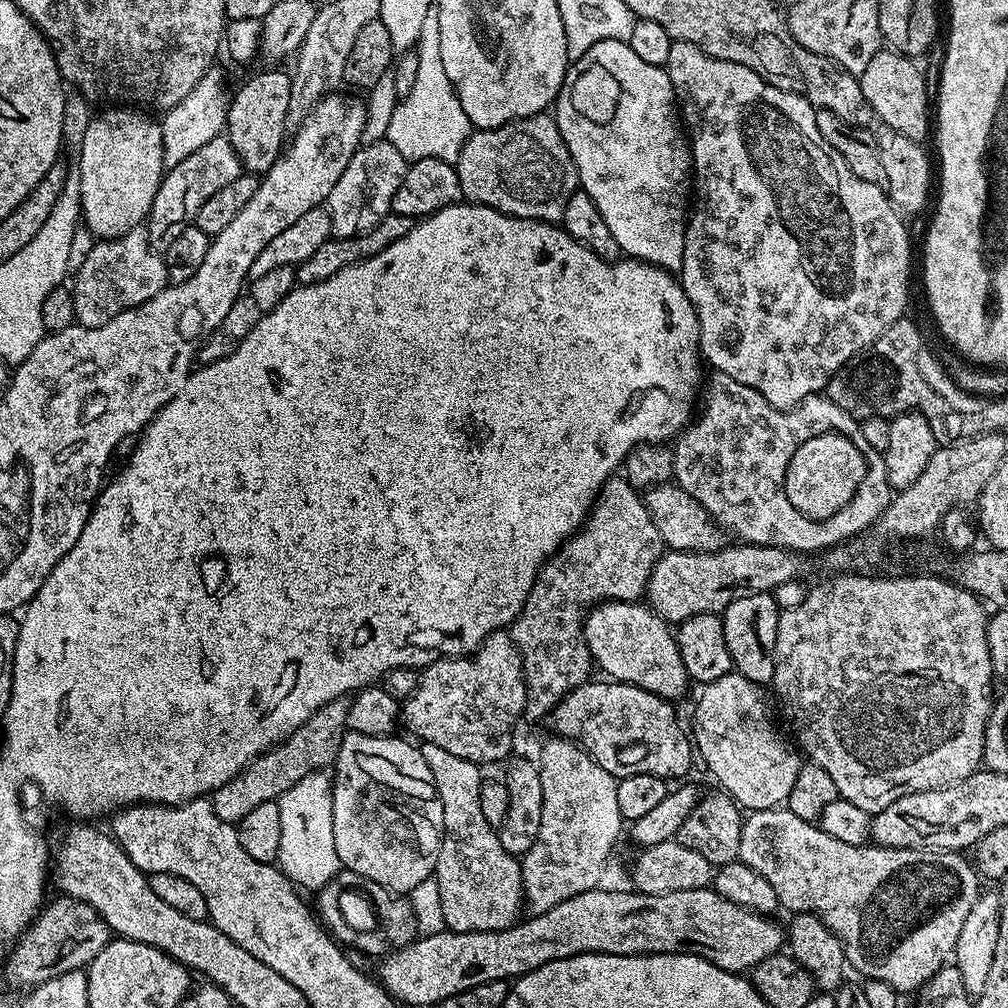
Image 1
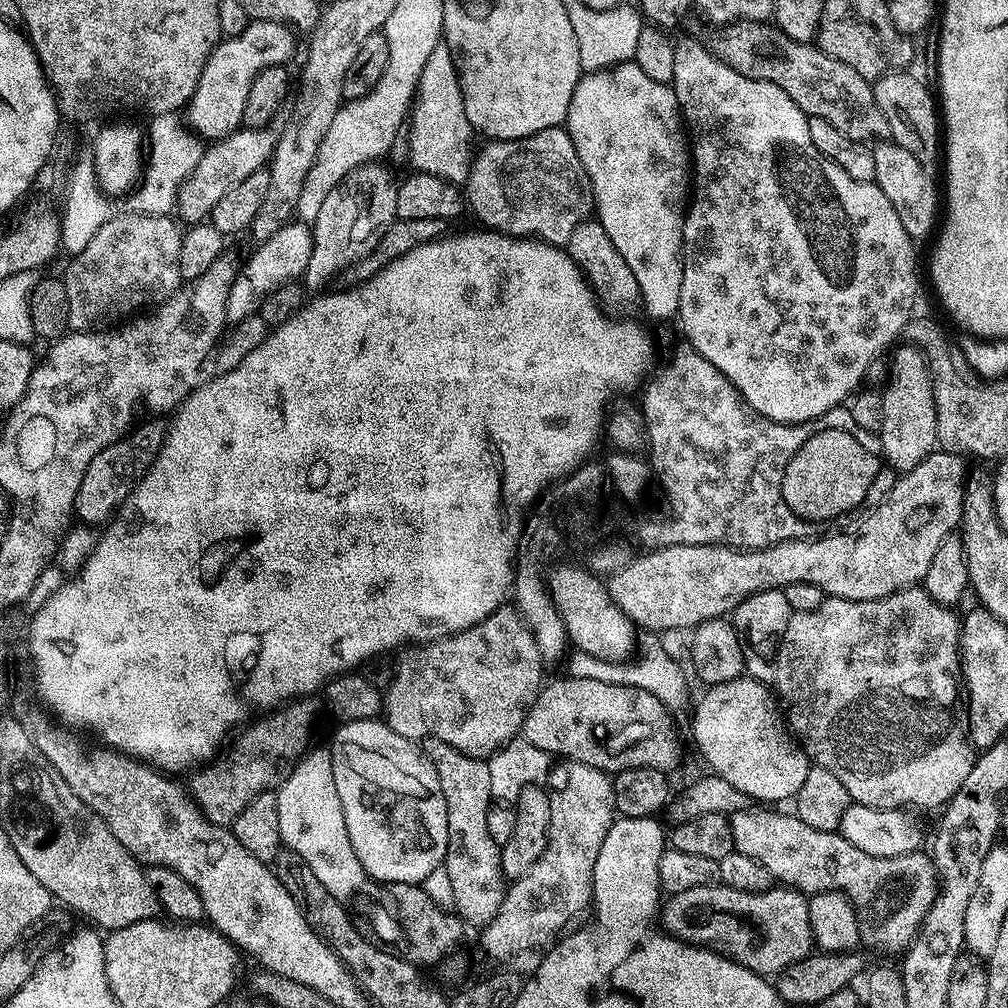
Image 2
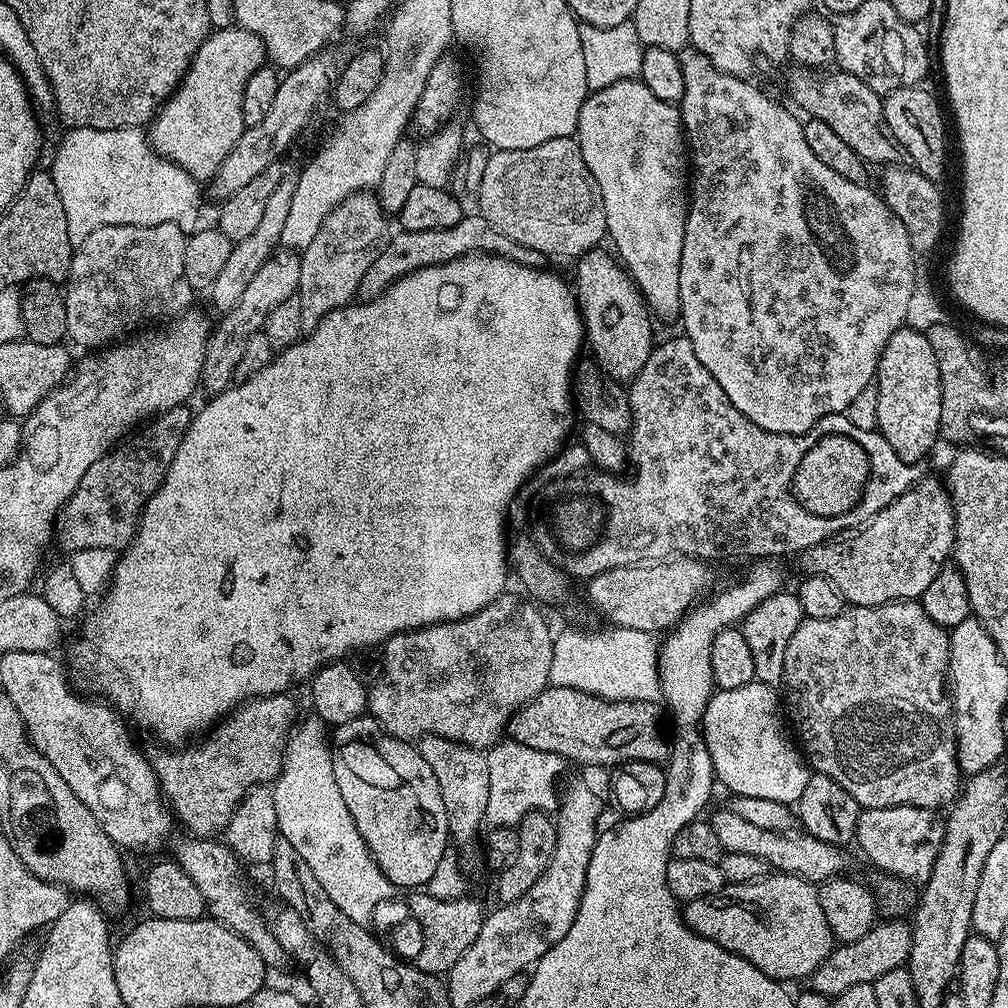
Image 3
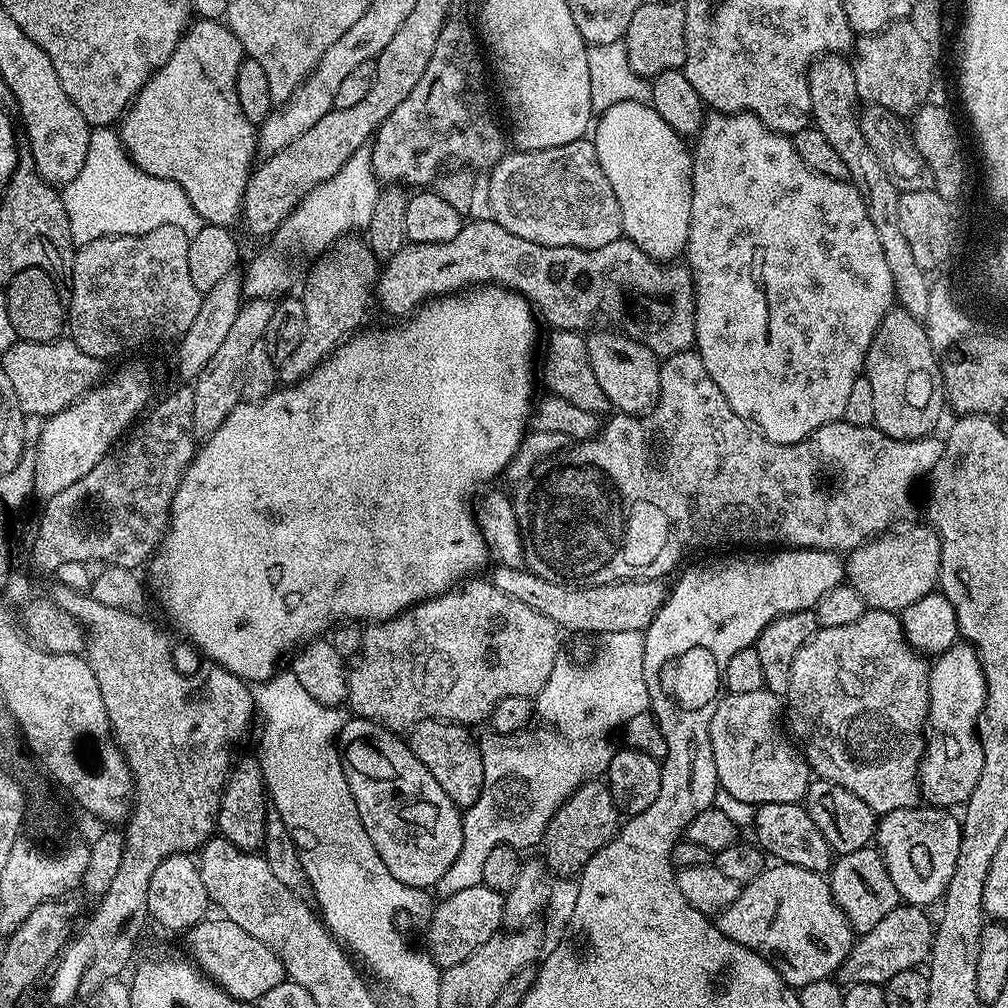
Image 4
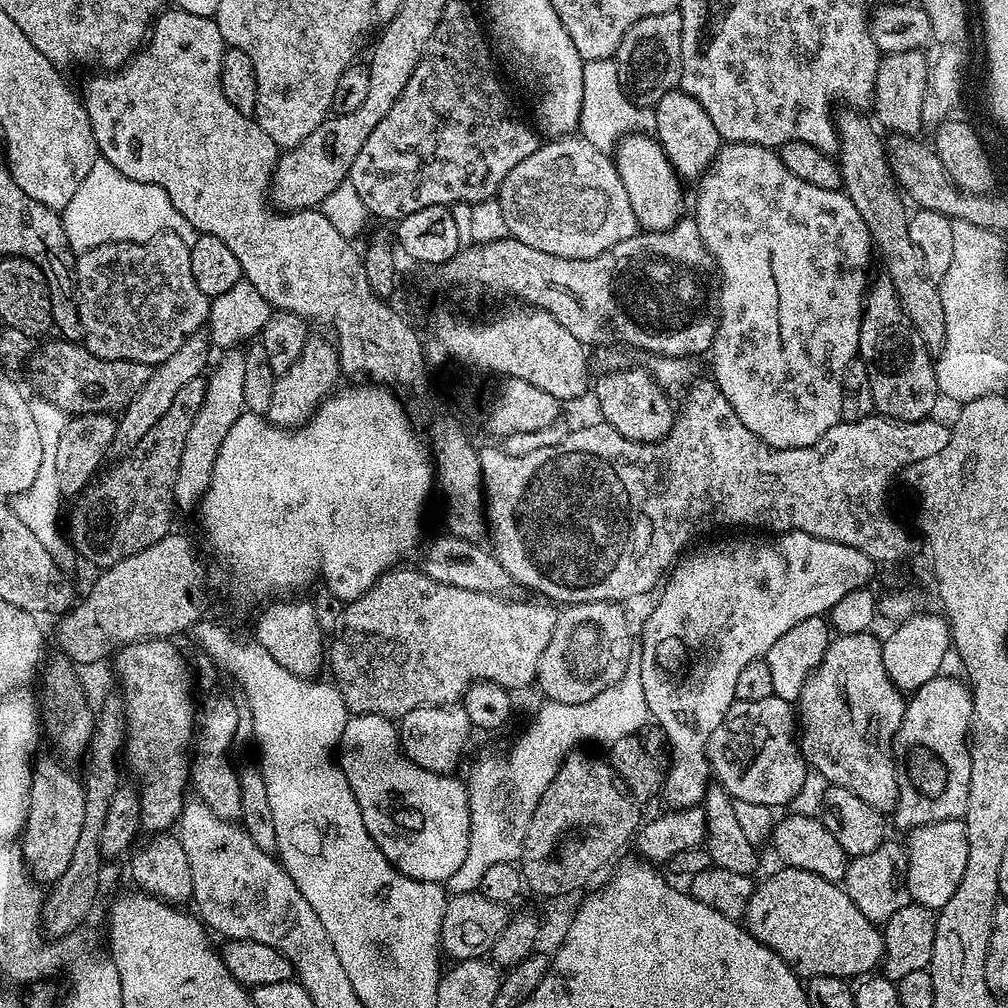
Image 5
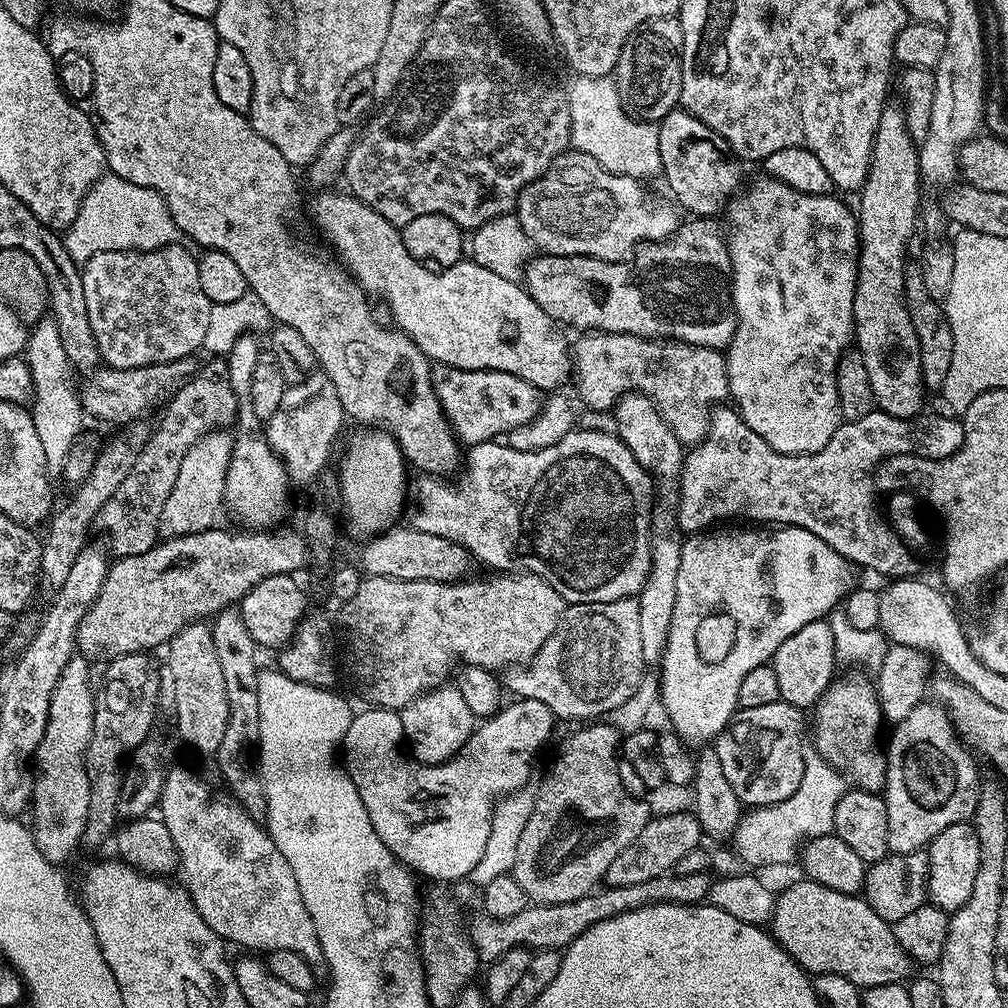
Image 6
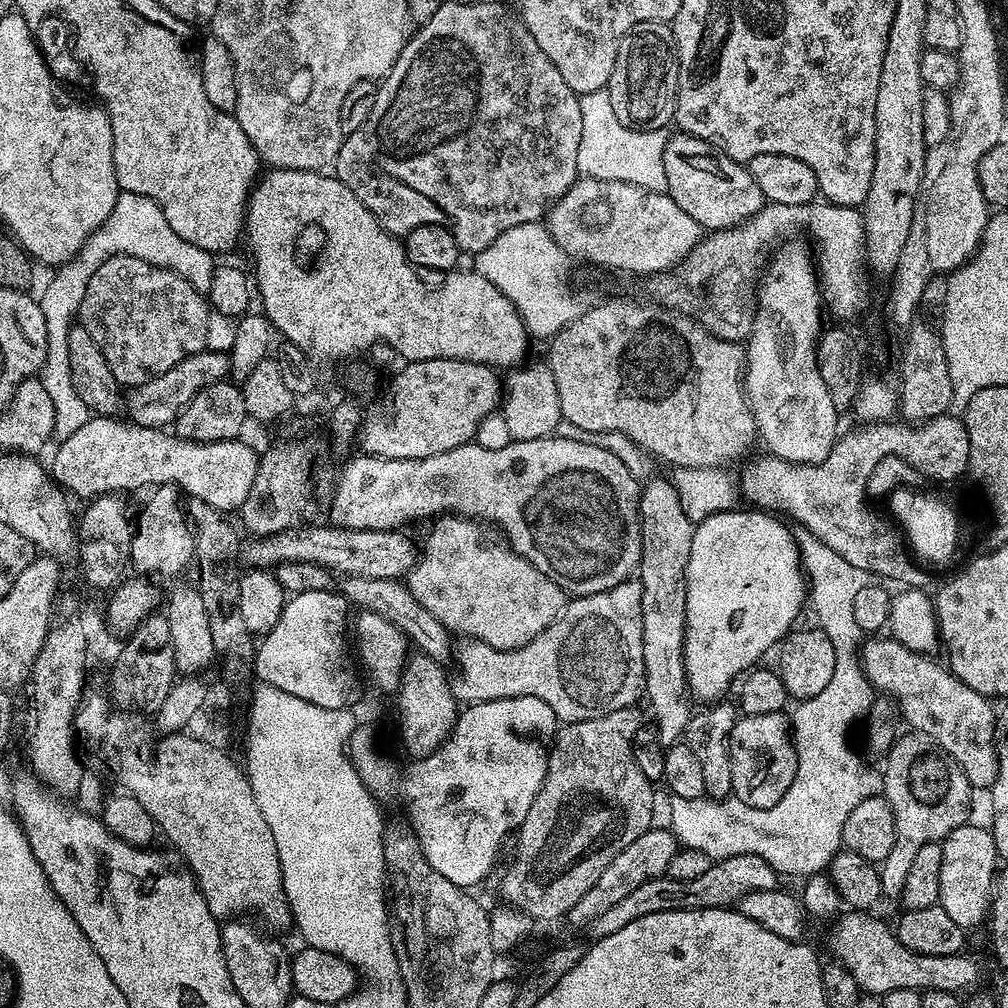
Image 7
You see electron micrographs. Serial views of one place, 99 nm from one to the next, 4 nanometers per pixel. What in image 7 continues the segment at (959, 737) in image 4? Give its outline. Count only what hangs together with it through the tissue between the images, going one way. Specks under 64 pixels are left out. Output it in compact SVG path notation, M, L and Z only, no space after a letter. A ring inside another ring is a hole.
M911 730L898 735L895 744L886 755L888 765L882 768L882 795L890 802L890 810L894 810L894 850L879 861L880 895L885 901L900 900L902 890L906 886L906 874L910 874L910 866L922 850L922 846L942 842L958 826L969 823L968 807L972 804L974 789L966 774L948 755L936 747L929 736Z

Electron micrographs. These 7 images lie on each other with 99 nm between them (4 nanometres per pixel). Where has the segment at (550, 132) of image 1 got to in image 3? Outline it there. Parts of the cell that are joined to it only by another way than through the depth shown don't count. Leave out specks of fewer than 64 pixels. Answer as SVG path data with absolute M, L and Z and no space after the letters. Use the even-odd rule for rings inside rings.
M572 136L554 138L550 142L542 142L542 146L530 146L530 150L493 151L490 162L486 162L486 171L482 173L482 182L478 189L478 195L480 195L479 215L484 216L486 222L490 222L490 226L494 226L494 230L506 234L506 238L510 238L530 250L539 252L541 257L544 258L548 258L548 256L572 256L571 258L578 258L582 253L597 247L601 243L600 239L603 241L608 231L606 226L606 206L602 206L602 194L598 190L598 182L590 174L586 162L582 158L579 143Z

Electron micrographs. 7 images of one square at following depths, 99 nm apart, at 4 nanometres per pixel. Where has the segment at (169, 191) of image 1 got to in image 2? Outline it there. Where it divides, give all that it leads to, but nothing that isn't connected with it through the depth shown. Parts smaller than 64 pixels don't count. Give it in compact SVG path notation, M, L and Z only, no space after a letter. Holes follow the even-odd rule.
M244 126L221 140L209 143L194 170L176 191L175 215L181 221L184 219L188 226L207 221L214 205L222 199L226 190L230 190L230 186L242 182L242 178L250 178L250 174L261 171L271 161L277 137L277 133L272 131L271 127L254 129Z

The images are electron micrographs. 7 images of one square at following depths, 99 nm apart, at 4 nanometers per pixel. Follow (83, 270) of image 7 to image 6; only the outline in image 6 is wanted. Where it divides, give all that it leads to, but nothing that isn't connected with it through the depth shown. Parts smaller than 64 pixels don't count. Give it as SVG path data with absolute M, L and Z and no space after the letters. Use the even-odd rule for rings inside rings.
M104 174L84 195L74 222L63 233L62 239L70 258L82 266L99 252L155 252L167 244L177 243L178 229L166 202L154 190L134 186L134 182L126 182L121 176ZM44 315L37 324L31 325L22 359L30 370L31 395L36 396L36 401L30 404L30 411L34 426L38 430L38 439L42 441L42 451L46 454L46 466L49 473L63 473L68 452L77 443L76 435L80 432L82 409L74 384L72 388L73 373L66 358L66 350L62 350L62 334L51 315Z

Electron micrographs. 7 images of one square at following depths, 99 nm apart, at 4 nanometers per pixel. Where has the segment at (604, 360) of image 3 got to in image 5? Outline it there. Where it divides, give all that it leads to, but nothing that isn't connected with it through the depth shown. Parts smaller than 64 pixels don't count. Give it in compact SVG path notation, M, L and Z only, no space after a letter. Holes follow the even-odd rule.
M620 368L617 372L612 372L609 376L604 376L600 381L595 381L594 396L596 392L596 404L600 407L603 423L609 424L622 438L630 438L639 444L654 444L664 439L668 431L672 428L674 419L674 404L670 401L669 393L658 386L658 382L652 376L652 373L640 368Z

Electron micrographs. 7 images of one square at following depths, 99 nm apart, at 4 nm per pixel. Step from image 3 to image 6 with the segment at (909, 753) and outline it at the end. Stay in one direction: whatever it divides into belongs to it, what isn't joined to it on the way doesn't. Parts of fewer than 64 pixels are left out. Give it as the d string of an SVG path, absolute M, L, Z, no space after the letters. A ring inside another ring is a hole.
M841 678L833 679L832 683L829 684L828 688L821 693L819 700L816 701L814 705L814 711L810 716L810 740L816 743L816 748L814 748L815 755L821 756L826 763L833 768L838 770L841 776L844 777L845 781L849 785L855 786L862 789L864 792L875 792L877 794L883 793L884 783L886 782L886 770L888 769L888 758L886 755L885 745L882 743L882 736L880 740L880 724L882 725L882 717L880 711L880 702L877 696L877 689L874 687L873 681L868 680L840 680Z

